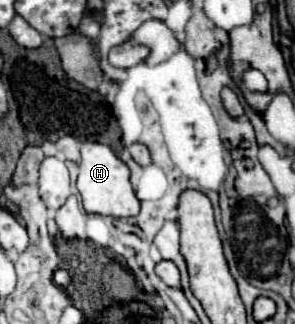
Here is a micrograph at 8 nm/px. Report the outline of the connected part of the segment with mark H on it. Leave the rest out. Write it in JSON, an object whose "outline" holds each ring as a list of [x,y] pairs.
{"outline":[[[83,143],[81,145],[81,161],[79,161],[79,177],[77,189],[83,199],[83,207],[87,213],[99,213],[107,217],[135,217],[141,209],[139,199],[133,193],[129,181],[129,167],[103,143]]]}

